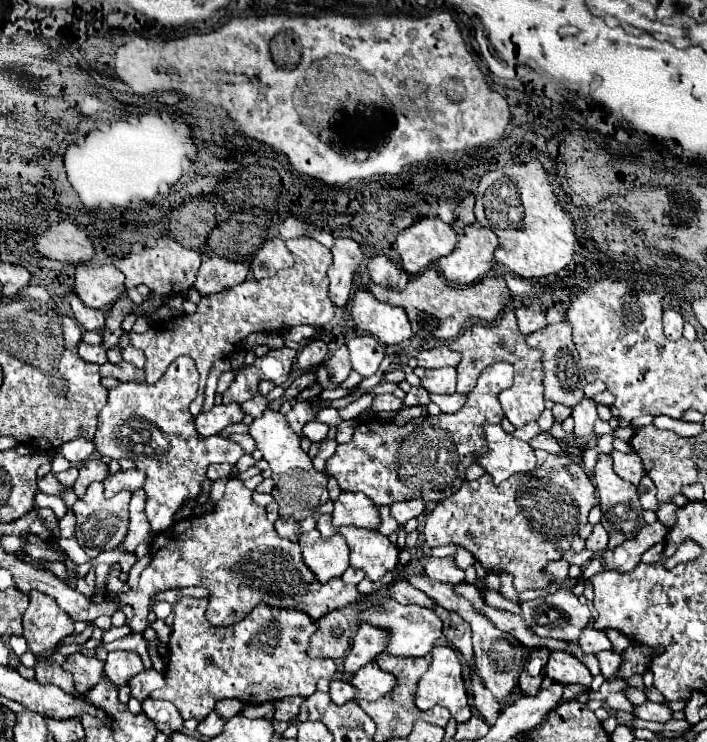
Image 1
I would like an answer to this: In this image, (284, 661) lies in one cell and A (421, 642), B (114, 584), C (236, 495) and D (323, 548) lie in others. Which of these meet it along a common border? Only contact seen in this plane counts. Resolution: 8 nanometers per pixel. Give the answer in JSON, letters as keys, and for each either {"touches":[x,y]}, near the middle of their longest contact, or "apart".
{"A":"apart","B":"apart","C":{"touches":[253,608]},"D":"apart"}

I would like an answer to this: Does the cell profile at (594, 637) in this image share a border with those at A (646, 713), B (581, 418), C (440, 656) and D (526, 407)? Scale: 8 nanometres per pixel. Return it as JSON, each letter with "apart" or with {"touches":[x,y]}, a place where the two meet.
{"A":"apart","B":"apart","C":"apart","D":"apart"}

